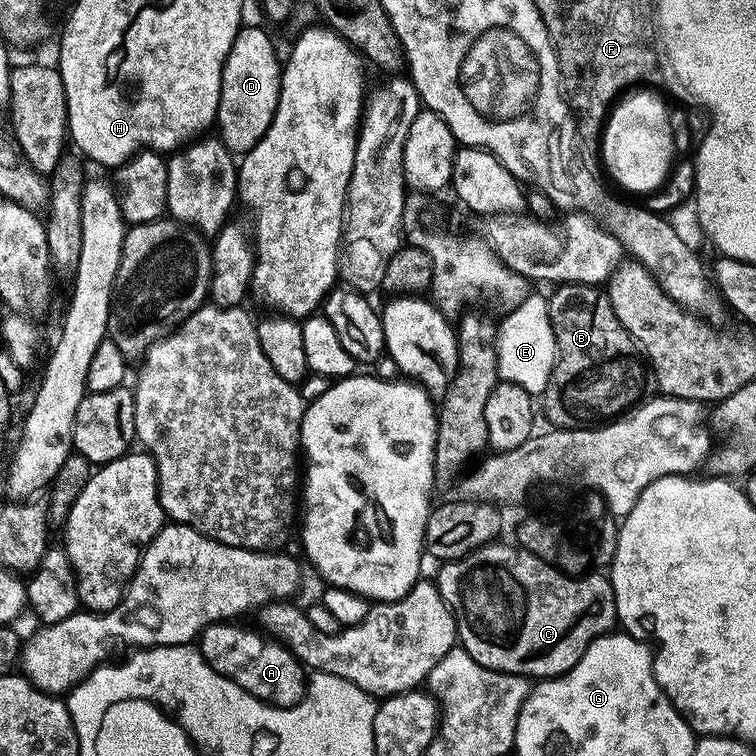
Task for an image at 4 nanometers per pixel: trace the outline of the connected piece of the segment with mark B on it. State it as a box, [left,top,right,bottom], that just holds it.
[542,284,650,429]

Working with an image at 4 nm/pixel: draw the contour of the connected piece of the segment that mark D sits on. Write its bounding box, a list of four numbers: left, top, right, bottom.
[215,27,282,154]

